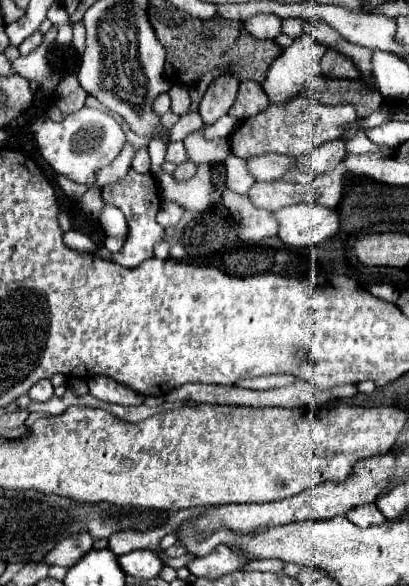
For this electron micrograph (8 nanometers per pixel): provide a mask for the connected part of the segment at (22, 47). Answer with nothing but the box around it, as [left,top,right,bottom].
[18,32,43,55]

